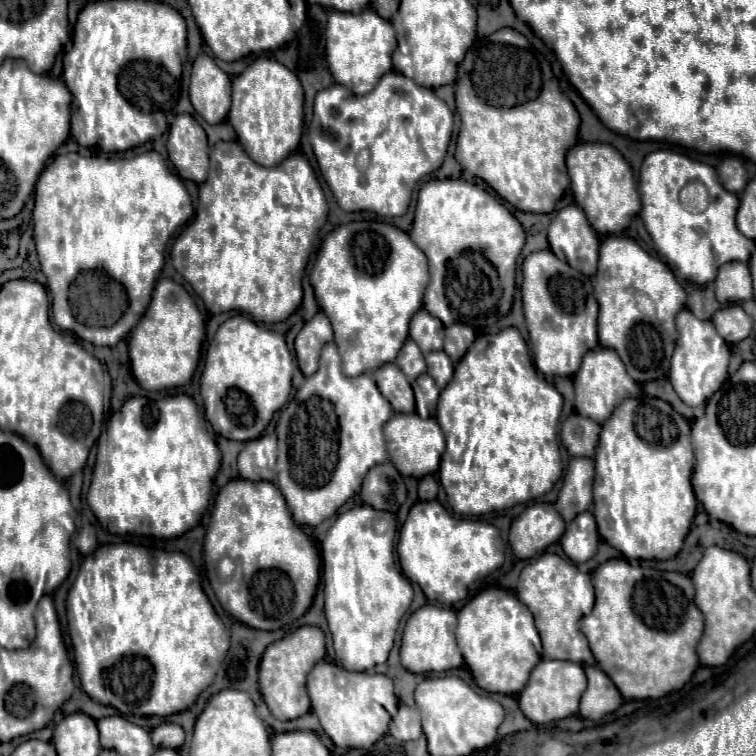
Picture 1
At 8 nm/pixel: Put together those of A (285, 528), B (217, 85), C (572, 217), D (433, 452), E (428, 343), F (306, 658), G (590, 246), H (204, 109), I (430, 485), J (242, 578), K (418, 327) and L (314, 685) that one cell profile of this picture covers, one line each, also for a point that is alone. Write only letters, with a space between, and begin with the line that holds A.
A J
B H
C G
D
E K
F
I
L

